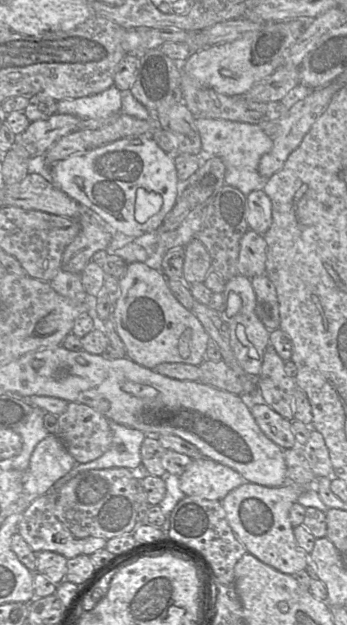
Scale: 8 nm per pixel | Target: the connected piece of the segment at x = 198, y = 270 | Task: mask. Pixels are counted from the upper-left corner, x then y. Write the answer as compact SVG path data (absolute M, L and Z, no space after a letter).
M195 238L184 247L184 253L182 280L187 285L204 282L212 269L211 257L204 245Z

